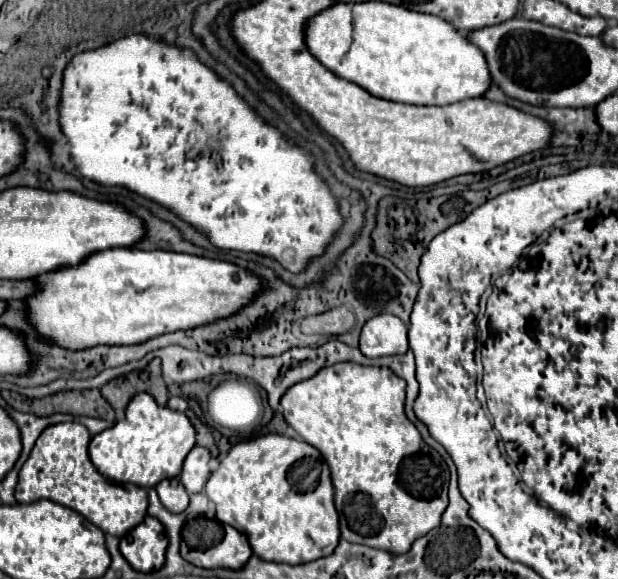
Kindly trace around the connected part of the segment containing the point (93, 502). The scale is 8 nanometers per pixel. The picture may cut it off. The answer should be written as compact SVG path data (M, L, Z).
M56 423L46 431L42 431L28 461L20 469L16 485L16 501L32 503L48 499L60 503L64 507L78 511L84 519L100 527L104 533L122 537L146 517L148 507L146 489L132 485L130 493L126 487L108 481L104 475L100 475L88 457L88 443L90 433L80 423Z

